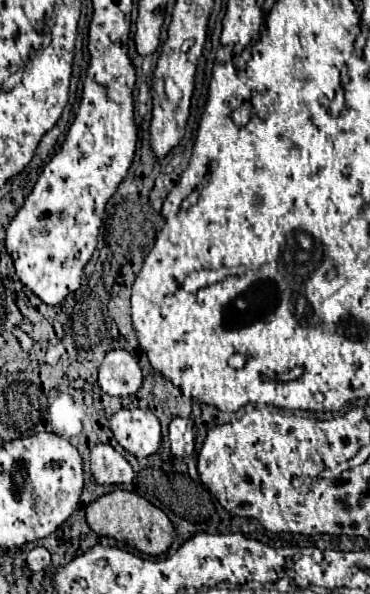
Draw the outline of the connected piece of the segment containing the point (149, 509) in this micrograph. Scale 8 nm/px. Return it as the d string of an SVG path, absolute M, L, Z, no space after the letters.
M124 489L110 491L110 493L98 497L96 501L92 501L86 507L86 521L96 535L124 541L144 555L166 553L168 547L172 545L172 537L174 537L174 527L162 509L154 507L146 499L138 497L136 493L130 493Z

